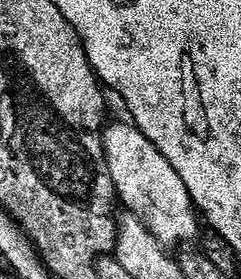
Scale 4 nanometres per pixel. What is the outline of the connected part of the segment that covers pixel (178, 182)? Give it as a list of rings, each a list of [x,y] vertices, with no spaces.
[[[109,124],[103,132],[104,154],[110,167],[110,179],[114,179],[114,187],[116,188],[119,204],[127,212],[135,213],[136,218],[165,247],[173,247],[172,245],[176,245],[175,247],[184,247],[189,243],[195,242],[192,240],[195,239],[196,232],[198,232],[197,237],[201,232],[201,222],[198,220],[198,214],[192,204],[190,195],[186,191],[186,183],[182,183],[182,179],[178,179],[178,171],[174,171],[174,167],[170,167],[170,163],[166,163],[166,155],[162,155],[162,151],[158,151],[158,147],[154,147],[154,143],[150,143],[150,139],[146,139],[146,135],[142,135],[142,131],[137,129],[135,124],[127,124]]]

